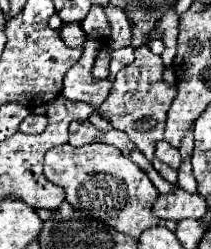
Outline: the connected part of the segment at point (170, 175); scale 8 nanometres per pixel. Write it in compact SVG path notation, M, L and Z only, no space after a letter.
M154 159L152 161L152 165L154 165L154 169L168 181L168 183L172 183L172 185L176 185L176 179L178 179L178 173L172 169L172 167L168 167L166 163L162 163L160 159Z

